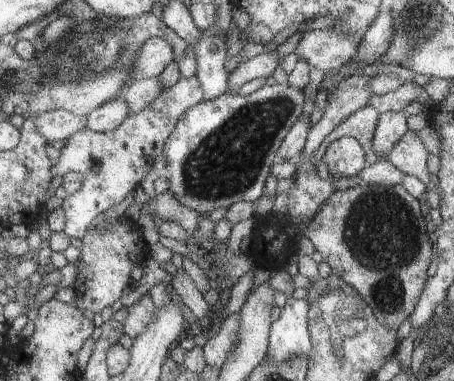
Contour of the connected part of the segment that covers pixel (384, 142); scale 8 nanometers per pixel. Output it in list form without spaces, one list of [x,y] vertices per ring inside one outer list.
[[[386,112],[379,115],[373,135],[372,149],[378,159],[386,160],[401,137],[408,131],[402,112]]]

